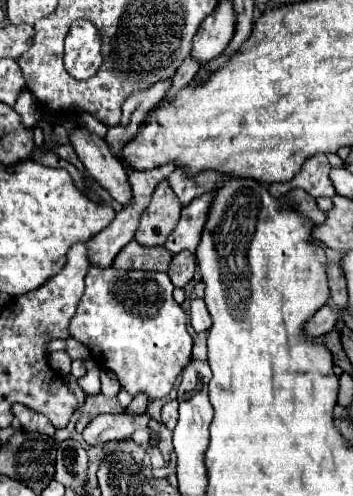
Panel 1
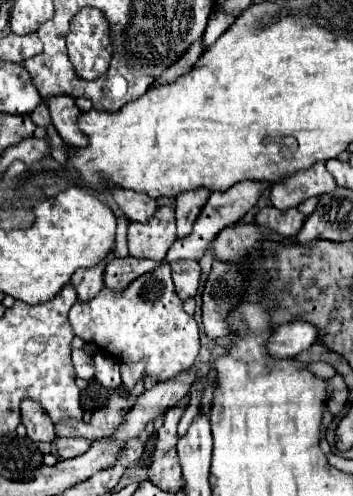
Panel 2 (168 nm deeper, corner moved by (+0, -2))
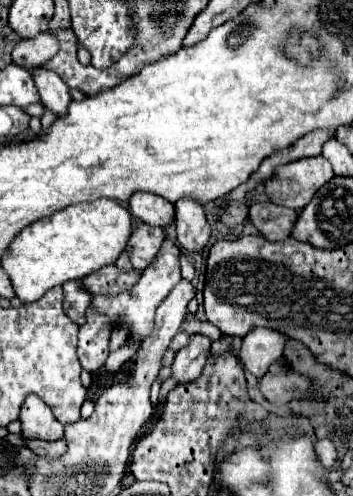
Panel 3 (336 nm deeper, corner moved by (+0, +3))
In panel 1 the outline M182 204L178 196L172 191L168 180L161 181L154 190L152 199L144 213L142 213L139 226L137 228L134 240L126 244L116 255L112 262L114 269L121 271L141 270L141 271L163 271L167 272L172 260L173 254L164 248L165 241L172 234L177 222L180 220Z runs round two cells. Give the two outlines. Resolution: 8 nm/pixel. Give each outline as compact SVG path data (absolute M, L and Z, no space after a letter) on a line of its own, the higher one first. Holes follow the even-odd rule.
M168 180L161 181L142 213L134 240L143 247L164 246L180 220L182 204Z
M136 240L130 241L116 255L112 262L114 269L121 271L163 271L167 272L173 254L163 246L143 247Z

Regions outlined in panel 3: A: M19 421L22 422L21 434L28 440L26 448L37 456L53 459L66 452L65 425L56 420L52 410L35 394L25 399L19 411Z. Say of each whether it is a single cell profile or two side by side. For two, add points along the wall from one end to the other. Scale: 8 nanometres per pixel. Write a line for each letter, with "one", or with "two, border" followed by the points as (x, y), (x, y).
A: two, border (64, 439), (47, 441), (39, 438), (30, 438), (28, 440)

